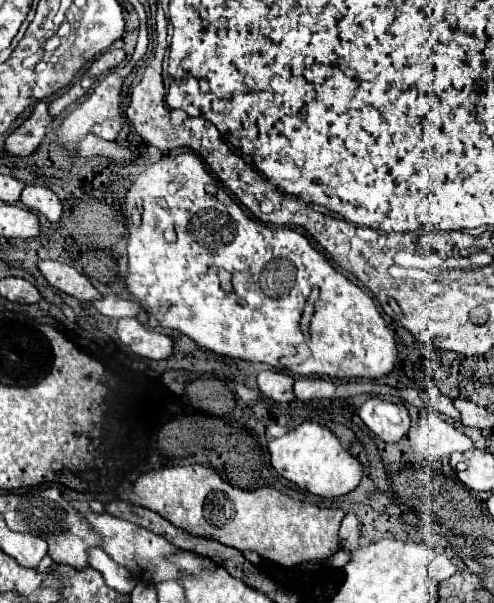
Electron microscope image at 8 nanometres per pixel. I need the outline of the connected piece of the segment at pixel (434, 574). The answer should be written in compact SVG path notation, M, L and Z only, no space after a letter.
M438 555L434 561L430 561L428 565L428 575L434 579L434 581L442 581L442 579L448 579L456 573L456 567L454 563L444 557L444 555Z

